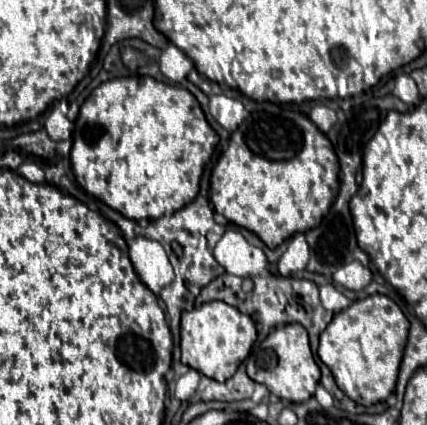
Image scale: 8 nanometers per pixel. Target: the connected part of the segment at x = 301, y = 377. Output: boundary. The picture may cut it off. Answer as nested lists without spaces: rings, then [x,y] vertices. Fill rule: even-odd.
[[[299,323],[273,329],[265,341],[251,351],[247,359],[247,375],[251,375],[251,379],[257,383],[265,383],[273,395],[279,395],[291,403],[307,401],[319,383],[319,365],[313,359],[307,331]]]

